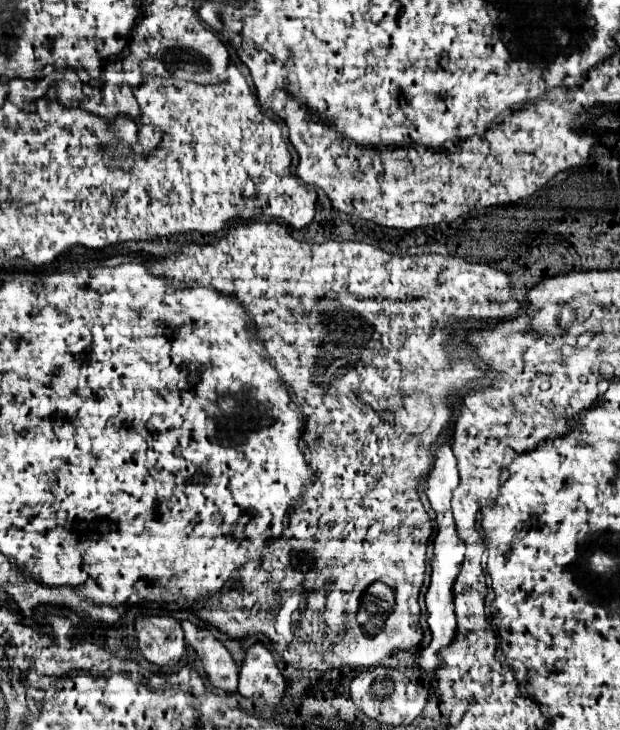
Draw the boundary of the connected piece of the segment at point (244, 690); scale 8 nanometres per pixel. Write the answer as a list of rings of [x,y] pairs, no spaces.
[[[262,643],[246,651],[244,665],[240,667],[238,693],[260,705],[278,705],[284,697],[286,681],[276,667],[270,649]]]

